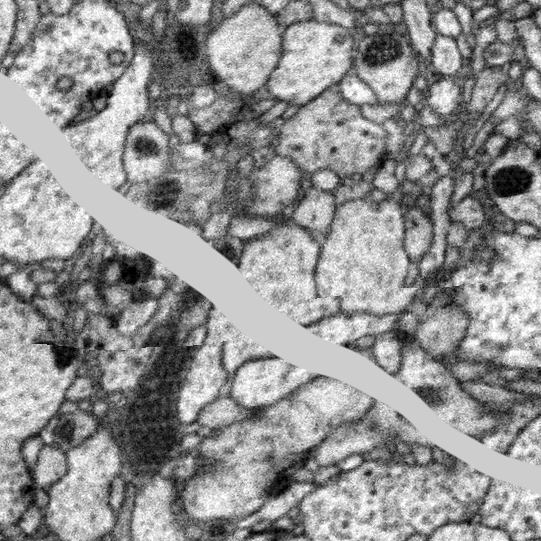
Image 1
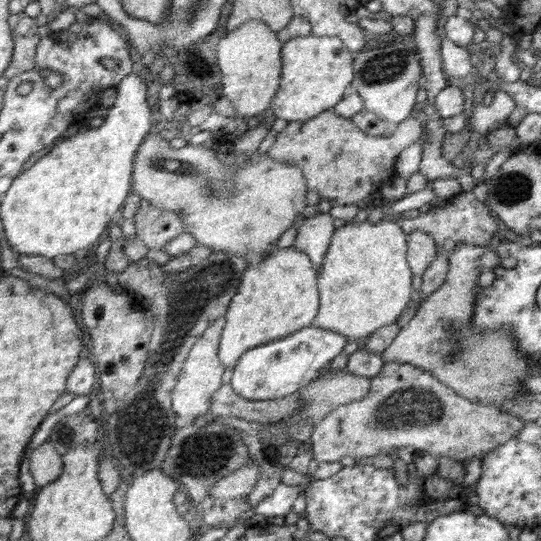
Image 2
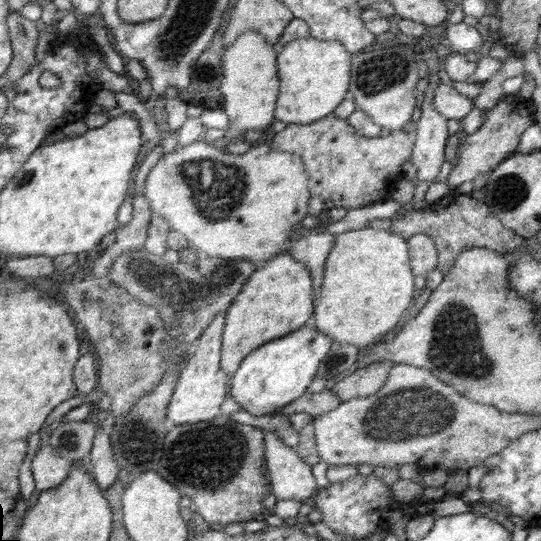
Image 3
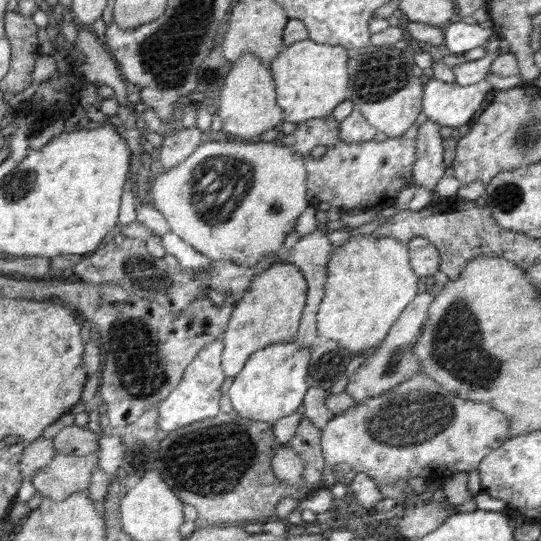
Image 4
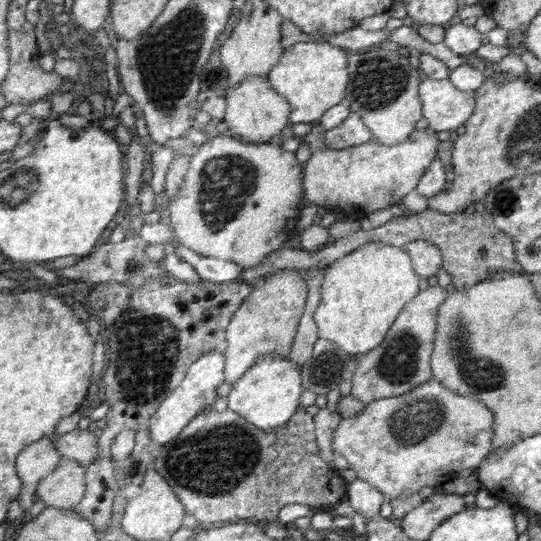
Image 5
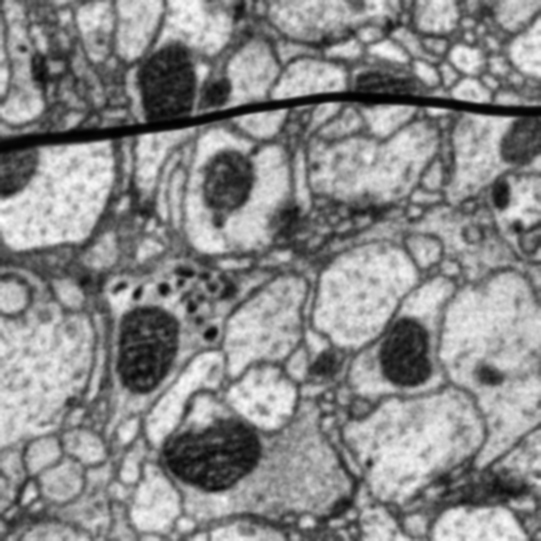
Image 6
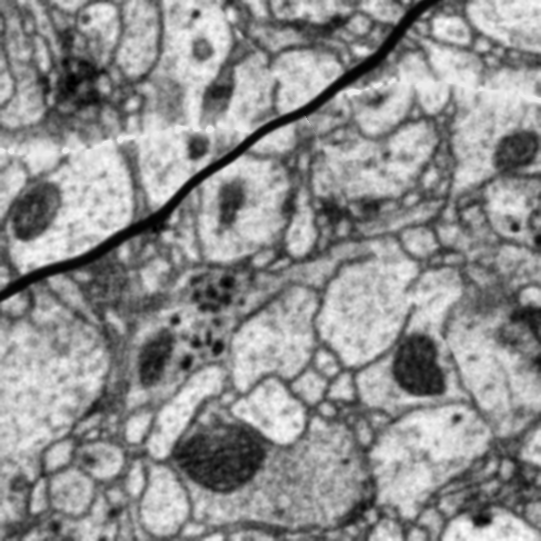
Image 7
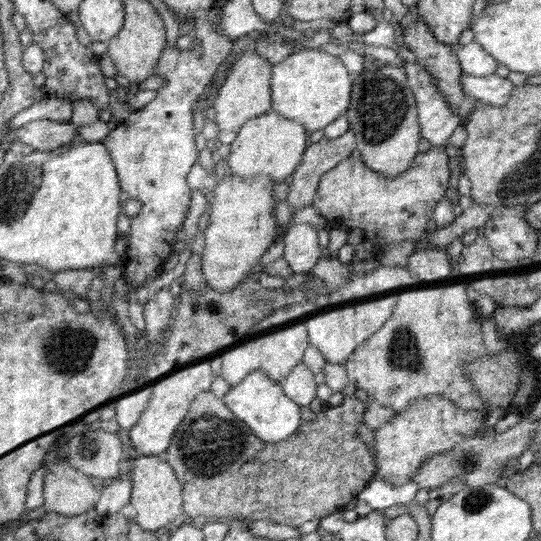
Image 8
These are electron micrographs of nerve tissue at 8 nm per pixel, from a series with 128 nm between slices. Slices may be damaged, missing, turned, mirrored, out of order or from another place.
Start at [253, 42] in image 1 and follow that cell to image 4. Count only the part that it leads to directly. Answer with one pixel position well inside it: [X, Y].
[247, 107]

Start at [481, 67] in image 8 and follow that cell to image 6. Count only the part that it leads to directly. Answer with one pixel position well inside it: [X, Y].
[469, 60]

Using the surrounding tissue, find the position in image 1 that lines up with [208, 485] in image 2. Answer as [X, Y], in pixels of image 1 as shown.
[208, 498]

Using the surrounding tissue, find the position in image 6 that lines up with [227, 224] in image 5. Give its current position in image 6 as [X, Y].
[226, 218]

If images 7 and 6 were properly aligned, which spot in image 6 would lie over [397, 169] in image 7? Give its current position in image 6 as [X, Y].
[402, 177]

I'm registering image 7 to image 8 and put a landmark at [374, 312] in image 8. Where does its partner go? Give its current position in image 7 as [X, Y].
[386, 328]

